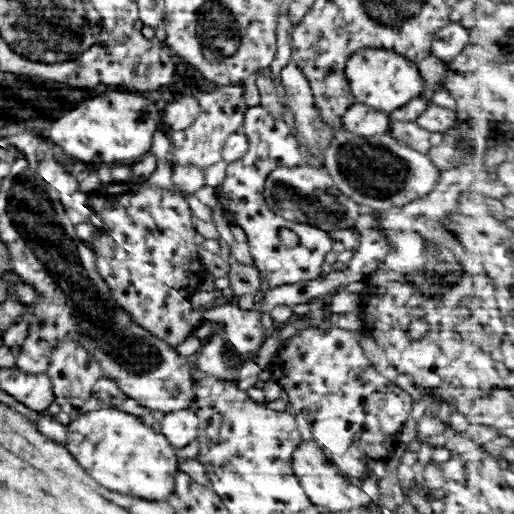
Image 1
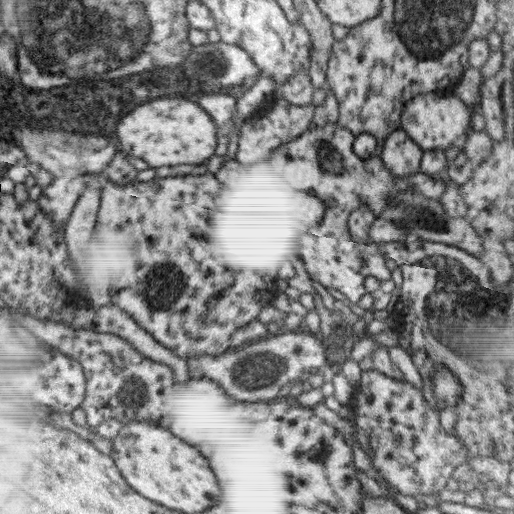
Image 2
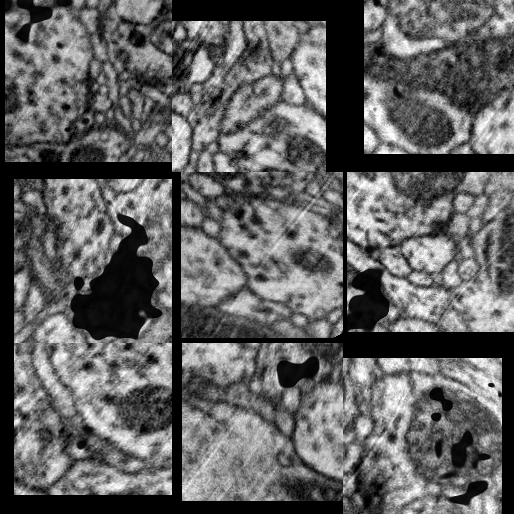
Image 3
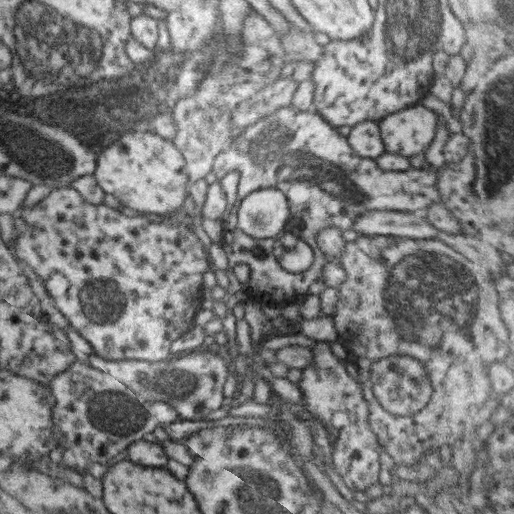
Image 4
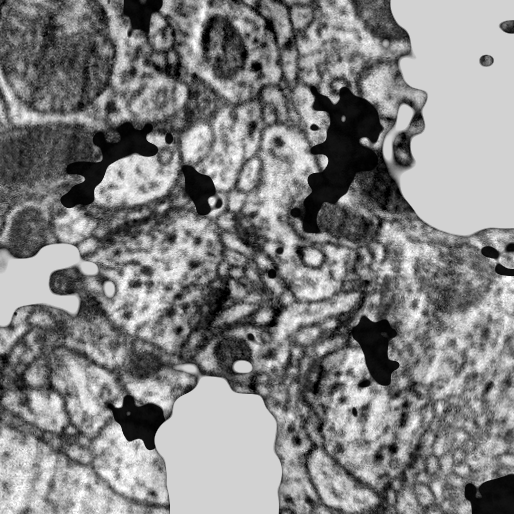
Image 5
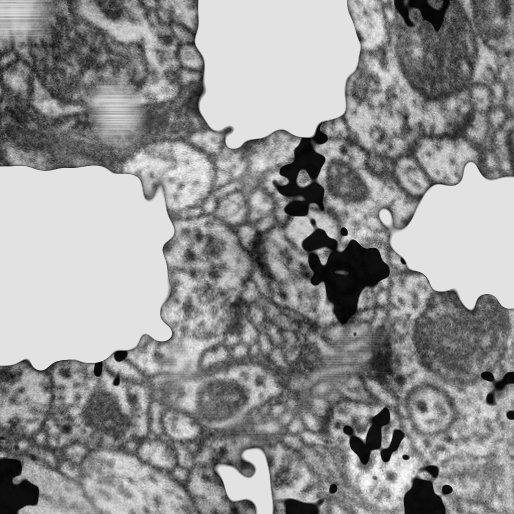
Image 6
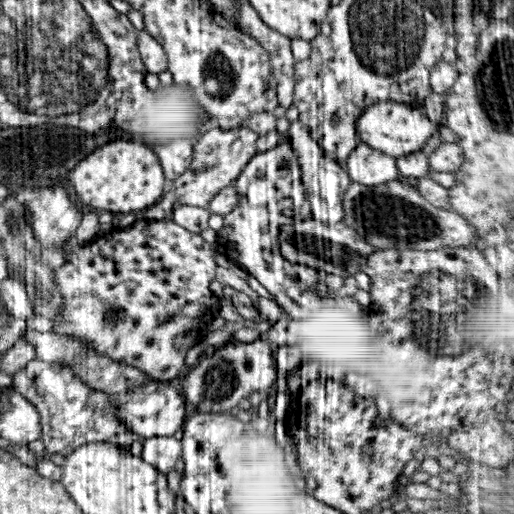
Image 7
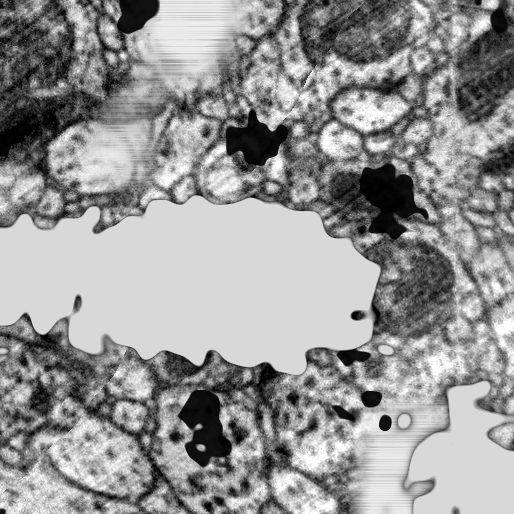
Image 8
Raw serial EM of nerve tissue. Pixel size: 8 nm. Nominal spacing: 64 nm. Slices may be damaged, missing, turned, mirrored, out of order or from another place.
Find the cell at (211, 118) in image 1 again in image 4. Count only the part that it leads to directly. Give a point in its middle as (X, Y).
(276, 97)

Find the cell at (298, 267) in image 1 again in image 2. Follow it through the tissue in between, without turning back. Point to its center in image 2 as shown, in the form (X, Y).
(323, 164)

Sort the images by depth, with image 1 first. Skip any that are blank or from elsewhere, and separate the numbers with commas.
1, 5, 7, 8, 2, 6, 3, 4

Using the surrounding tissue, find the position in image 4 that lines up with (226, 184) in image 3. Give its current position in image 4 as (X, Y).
(178, 410)

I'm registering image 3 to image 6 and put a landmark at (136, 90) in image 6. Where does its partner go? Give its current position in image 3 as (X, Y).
(490, 25)

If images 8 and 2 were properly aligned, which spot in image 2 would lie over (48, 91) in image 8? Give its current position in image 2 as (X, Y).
(119, 76)

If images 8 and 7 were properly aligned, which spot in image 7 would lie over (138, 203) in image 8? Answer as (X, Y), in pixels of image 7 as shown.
(174, 217)

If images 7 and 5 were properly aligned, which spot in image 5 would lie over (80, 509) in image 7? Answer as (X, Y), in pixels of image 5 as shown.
(116, 492)

